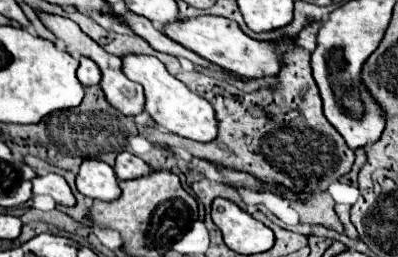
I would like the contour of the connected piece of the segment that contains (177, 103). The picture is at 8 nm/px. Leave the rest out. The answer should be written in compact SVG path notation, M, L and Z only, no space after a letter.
M125 56L123 72L129 80L143 86L145 98L147 98L145 110L159 126L163 126L165 130L169 130L177 136L183 136L183 138L189 138L195 142L211 142L213 138L217 138L217 120L215 120L215 112L213 112L211 104L205 98L201 98L199 94L191 92L183 82L173 78L157 58Z

